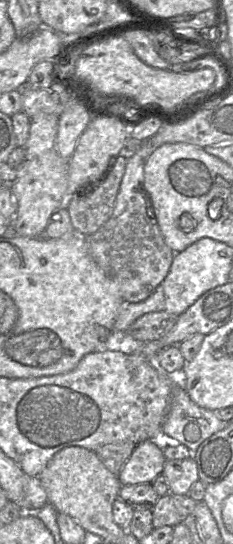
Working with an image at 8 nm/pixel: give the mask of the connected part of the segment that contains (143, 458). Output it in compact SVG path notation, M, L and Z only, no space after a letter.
M151 440L136 445L129 459L118 474L122 485L151 483L164 469L166 458L163 449Z

